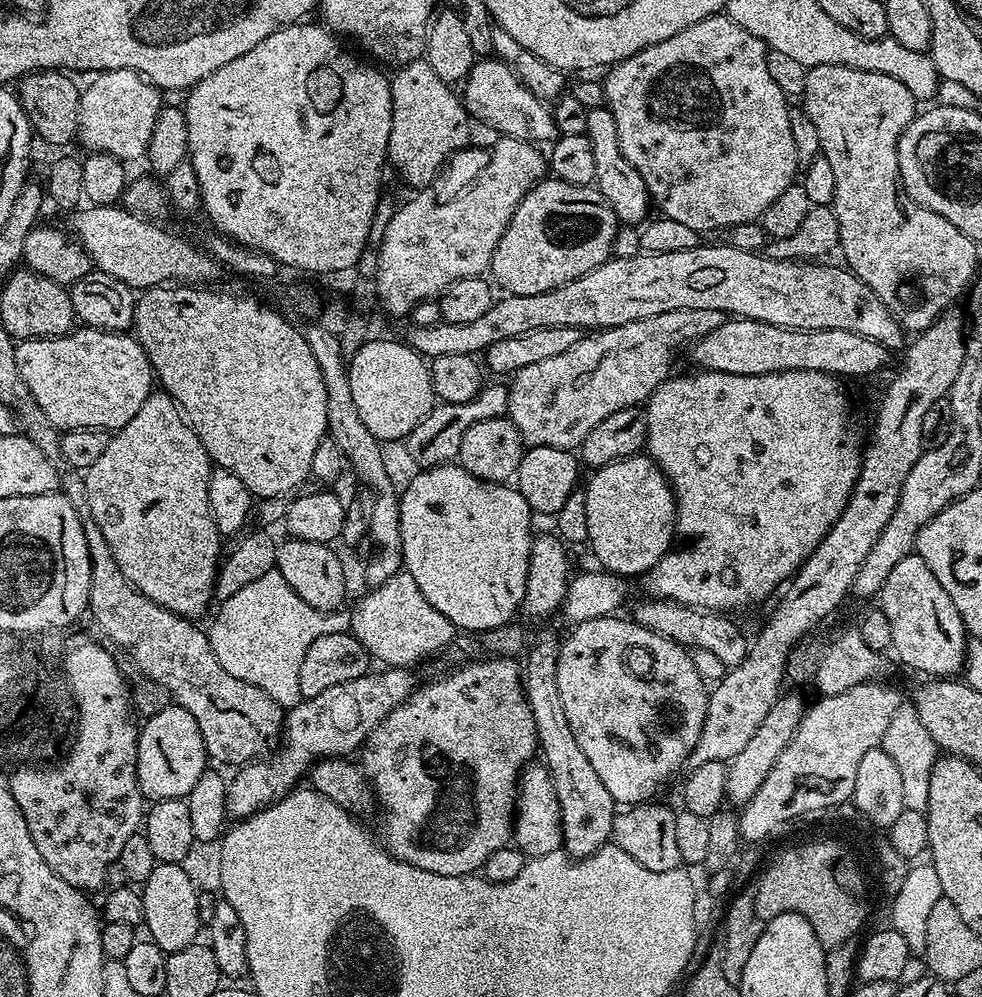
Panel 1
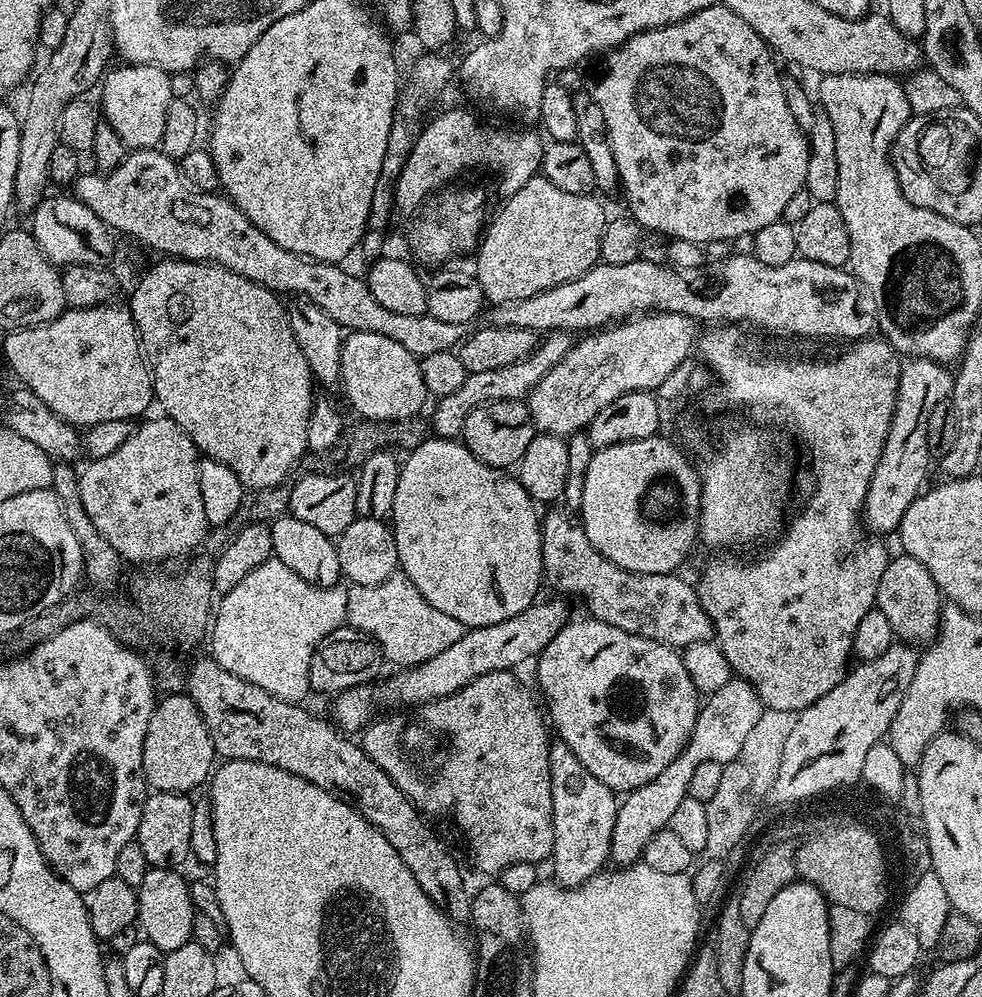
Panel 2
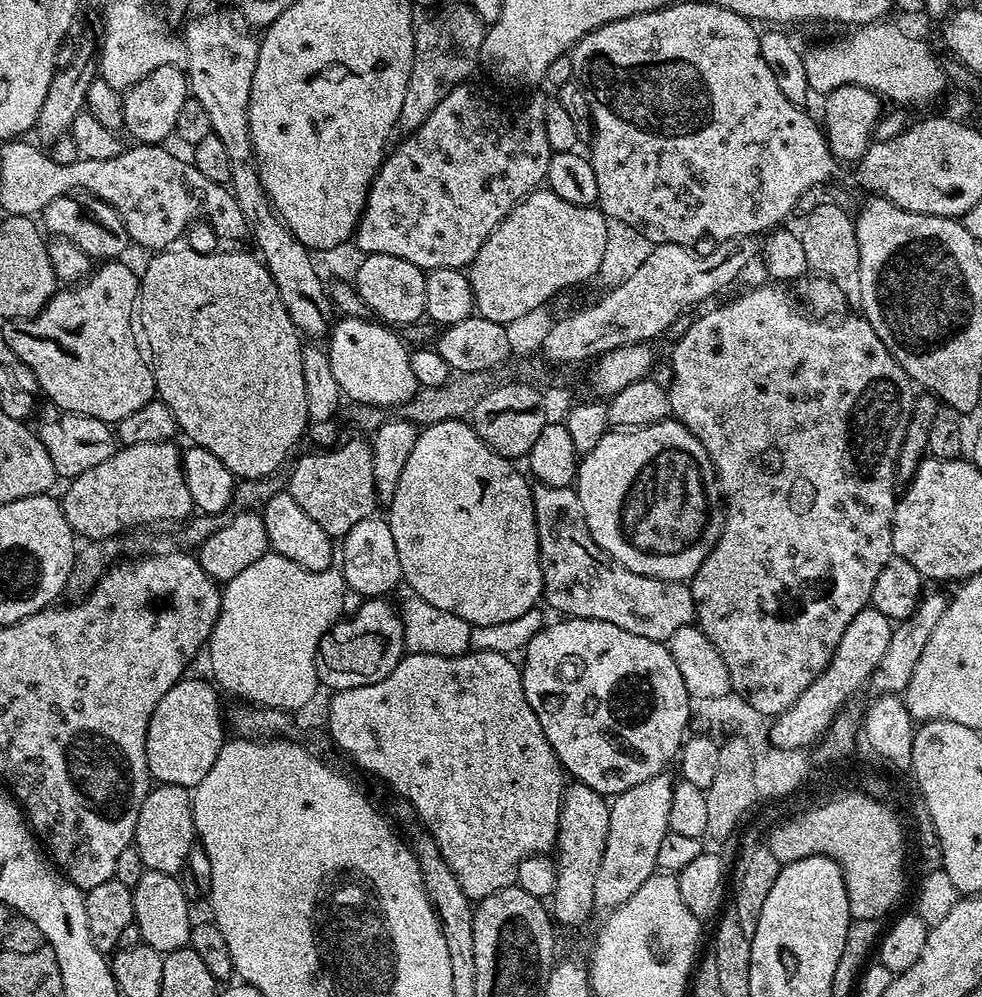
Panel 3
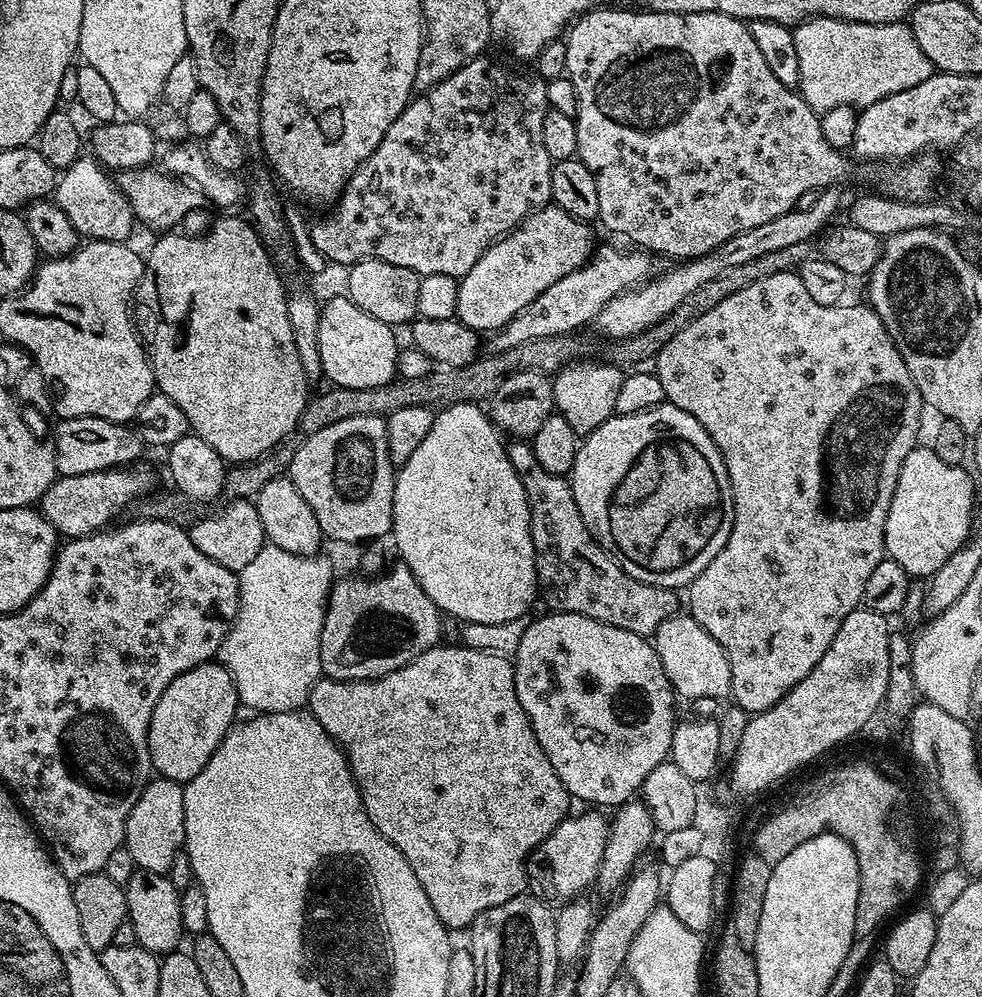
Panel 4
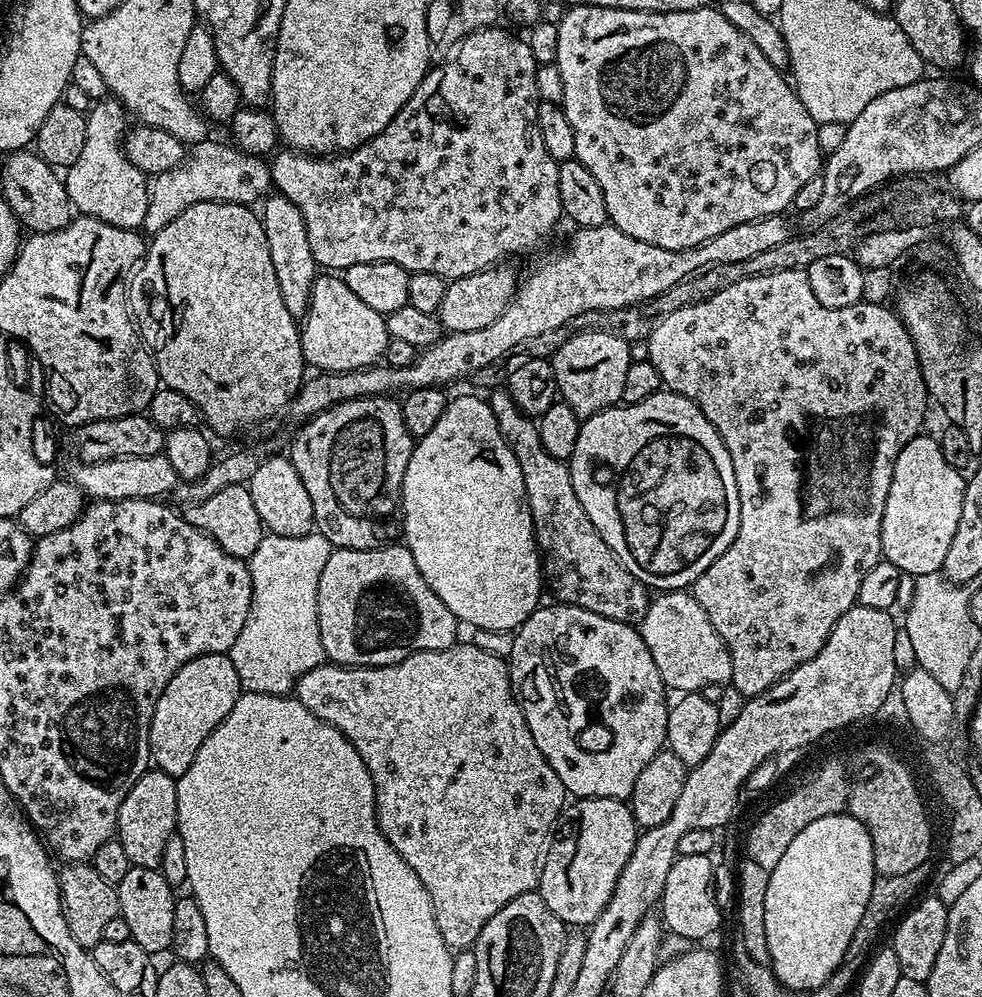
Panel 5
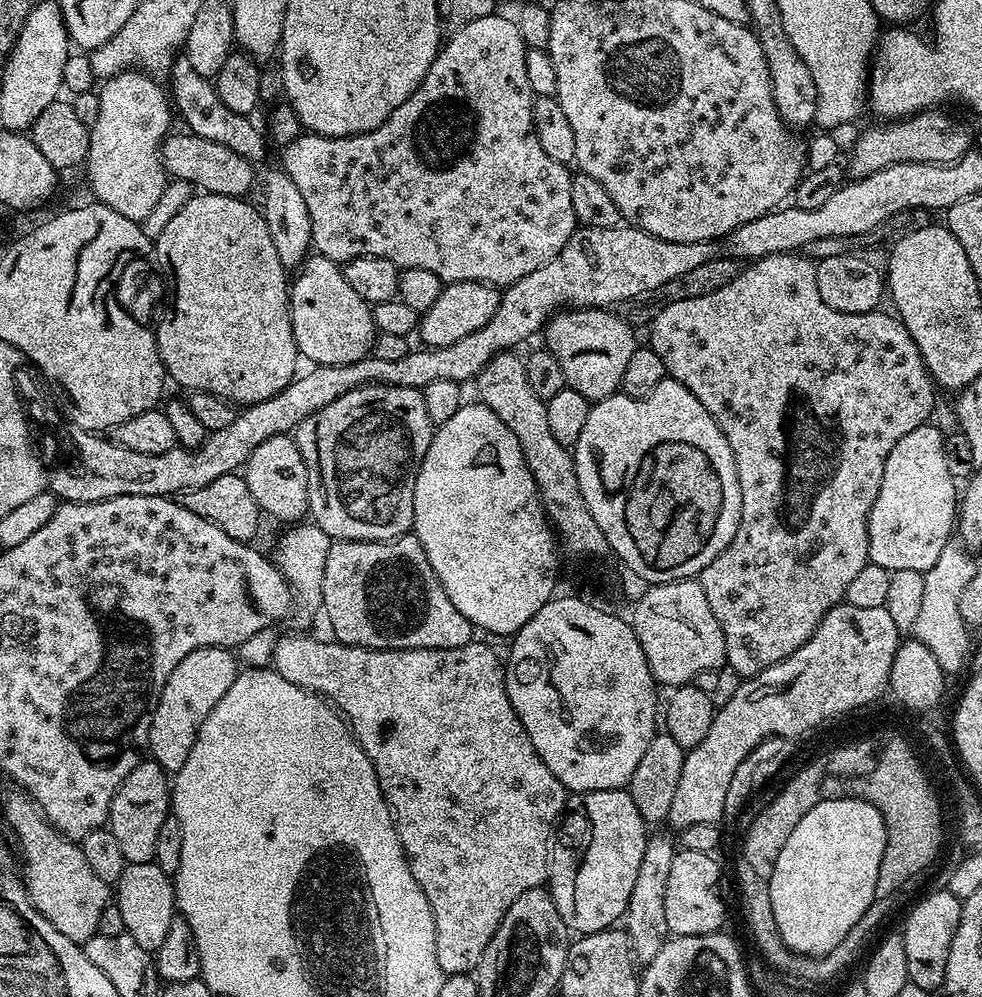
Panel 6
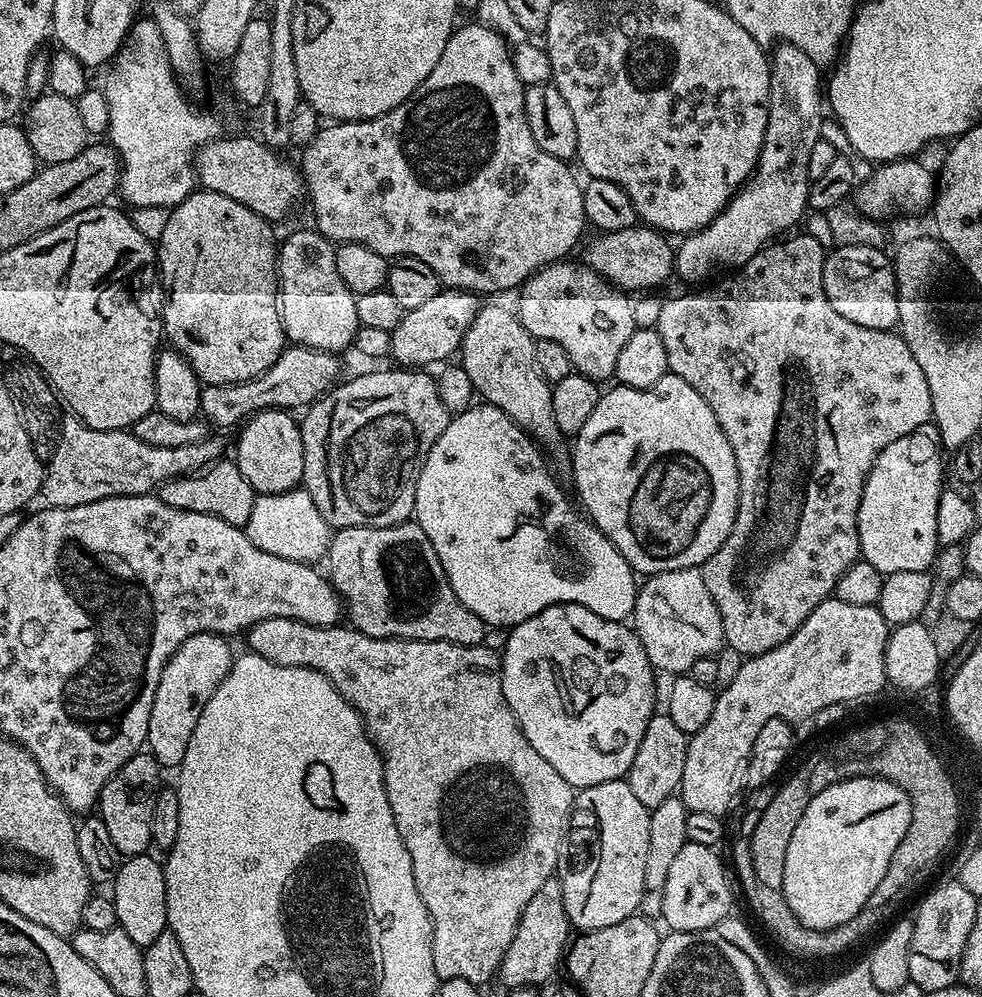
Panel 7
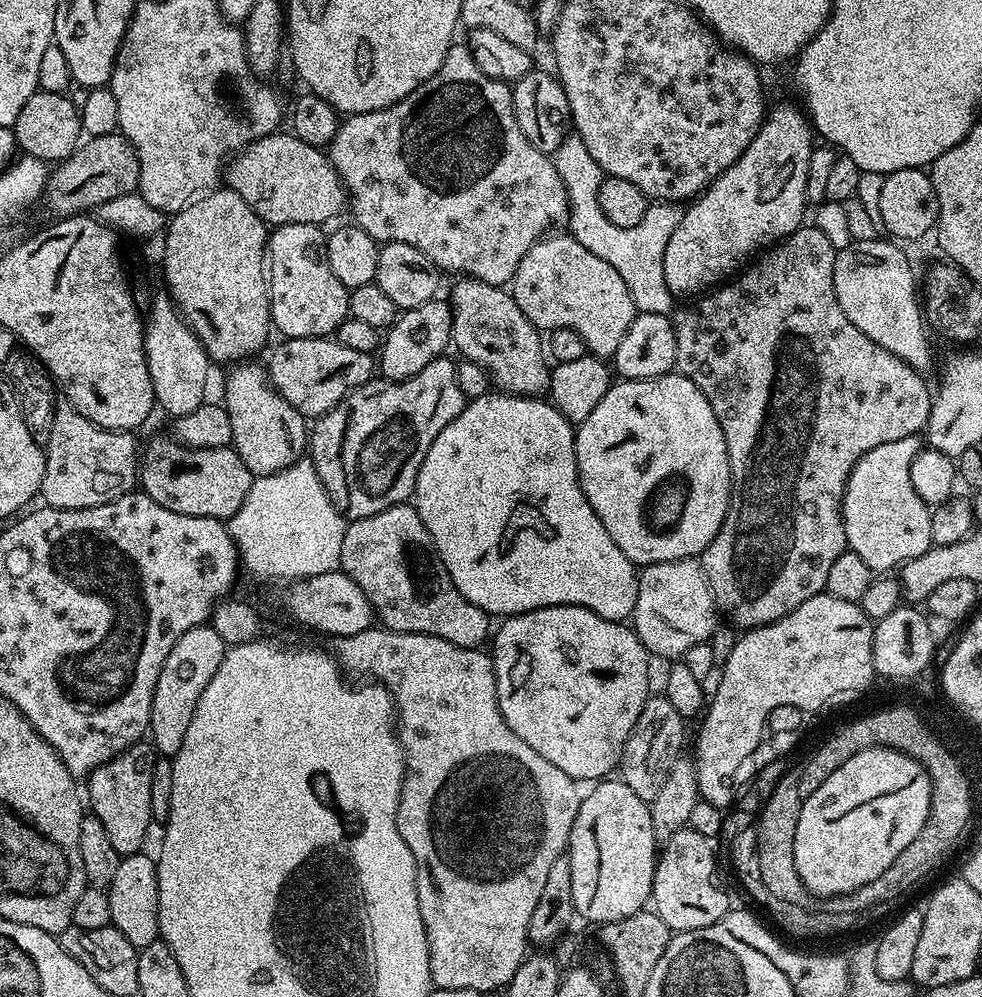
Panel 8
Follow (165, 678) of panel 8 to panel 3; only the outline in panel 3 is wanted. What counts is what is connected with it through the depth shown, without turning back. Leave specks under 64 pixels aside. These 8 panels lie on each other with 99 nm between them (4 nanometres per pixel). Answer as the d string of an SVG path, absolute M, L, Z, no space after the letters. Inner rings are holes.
M181 678L174 686L170 686L170 690L166 690L166 695L162 697L162 702L154 706L154 714L146 730L146 762L148 772L156 784L173 784L191 790L201 784L202 778L211 776L214 762L220 758L220 753L225 751L226 720L222 712L220 716L220 700L216 697L217 689L207 679L206 681L188 679Z

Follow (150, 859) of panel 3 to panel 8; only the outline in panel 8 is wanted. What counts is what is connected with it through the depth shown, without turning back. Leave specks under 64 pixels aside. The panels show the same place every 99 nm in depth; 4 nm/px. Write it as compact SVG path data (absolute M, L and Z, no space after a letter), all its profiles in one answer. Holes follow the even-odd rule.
M137 742L89 772L86 777L87 807L91 815L102 822L110 843L114 845L114 850L118 850L121 858L141 851L145 847L143 844L148 836L148 827L153 827L150 782L154 778L157 759L158 753L151 743Z

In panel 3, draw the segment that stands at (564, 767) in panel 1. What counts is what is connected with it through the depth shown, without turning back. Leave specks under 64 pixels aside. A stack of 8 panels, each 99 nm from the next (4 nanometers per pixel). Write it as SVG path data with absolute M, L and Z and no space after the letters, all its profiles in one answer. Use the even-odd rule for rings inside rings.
M572 782L564 789L558 834L554 849L556 885L550 897L550 915L557 925L572 928L594 912L594 878L606 850L606 834L610 826L609 801L585 784Z

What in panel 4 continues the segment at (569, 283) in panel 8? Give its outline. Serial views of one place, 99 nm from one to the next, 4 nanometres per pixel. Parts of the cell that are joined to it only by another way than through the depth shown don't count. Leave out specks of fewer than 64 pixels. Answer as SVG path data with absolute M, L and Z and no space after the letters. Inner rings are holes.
M596 358L574 360L551 377L552 403L555 411L564 416L566 422L570 422L570 430L574 430L577 437L588 436L594 430L598 430L598 426L602 426L602 422L606 422L610 417L616 415L618 390L622 390L624 377L625 373L614 364L606 364Z

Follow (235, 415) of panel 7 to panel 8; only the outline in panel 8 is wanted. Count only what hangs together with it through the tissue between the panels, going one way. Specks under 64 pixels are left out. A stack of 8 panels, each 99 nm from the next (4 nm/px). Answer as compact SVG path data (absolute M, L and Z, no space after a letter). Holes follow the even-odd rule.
M311 336L310 338L284 338L266 360L268 379L276 392L294 406L305 418L319 418L326 415L346 394L365 384L374 376L374 356L371 352L350 350L334 338Z

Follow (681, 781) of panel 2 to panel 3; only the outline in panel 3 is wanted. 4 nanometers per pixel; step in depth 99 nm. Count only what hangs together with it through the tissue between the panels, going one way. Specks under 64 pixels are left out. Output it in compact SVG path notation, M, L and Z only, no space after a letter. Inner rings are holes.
M665 770L654 774L654 778L611 797L606 850L594 878L594 909L597 913L607 914L622 906L634 898L634 894L638 894L638 886L642 886L642 882L657 875L658 850L662 838L666 838L670 831L670 802L674 798L674 779L670 773Z

